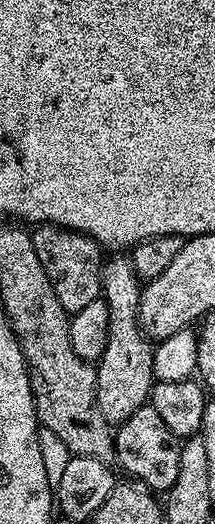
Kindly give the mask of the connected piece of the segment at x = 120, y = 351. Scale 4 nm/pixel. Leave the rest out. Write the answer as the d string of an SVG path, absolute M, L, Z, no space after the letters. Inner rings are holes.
M115 256L103 267L103 292L101 297L108 304L109 326L108 340L104 352L94 367L96 374L97 404L101 415L112 424L129 420L133 412L148 405L151 387L157 379L153 373L152 343L139 325L140 279L135 277L135 269L130 257ZM123 257L123 258L119 258Z

